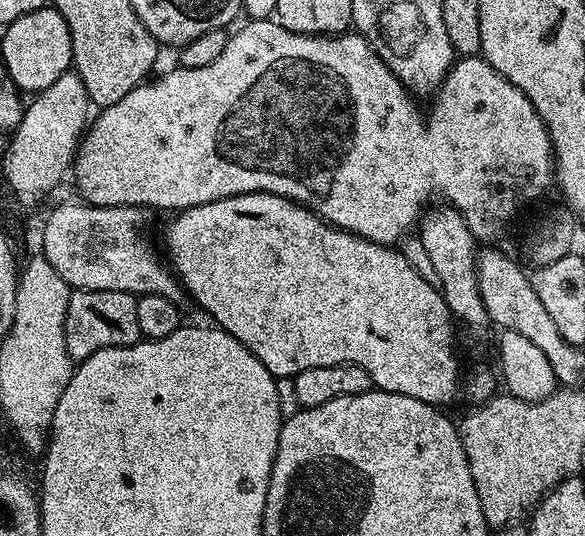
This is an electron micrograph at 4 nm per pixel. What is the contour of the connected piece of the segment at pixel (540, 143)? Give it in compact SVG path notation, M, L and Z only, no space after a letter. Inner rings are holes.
M268 18L259 19L257 21L246 21L246 26L241 26L235 32L229 34L227 40L227 48L223 48L221 55L215 59L212 64L207 64L207 68L187 68L181 66L176 68L177 70L169 70L162 78L154 77L152 80L146 80L141 85L136 86L131 92L127 92L127 96L123 96L123 100L119 100L116 104L104 107L100 111L101 114L90 121L82 139L80 146L77 147L77 157L73 159L73 165L71 167L72 177L77 177L77 190L82 199L88 205L91 206L139 206L142 208L150 208L149 206L158 206L161 210L173 210L172 212L180 212L191 208L192 206L202 206L208 202L214 202L215 200L223 200L224 198L230 198L231 196L239 196L240 194L274 194L275 196L283 196L289 198L293 202L298 202L300 206L308 206L313 213L318 214L324 222L329 222L332 226L338 226L340 230L350 230L353 234L359 235L360 238L366 238L372 242L377 242L380 246L393 246L400 243L402 239L410 233L409 230L418 225L422 219L422 215L425 214L427 207L432 203L432 198L436 194L442 194L444 201L451 205L461 214L463 220L470 228L470 232L478 243L481 244L493 244L497 237L504 232L509 226L509 221L524 208L528 202L533 202L536 198L541 198L545 194L545 189L550 185L551 187L555 182L555 159L553 156L553 145L549 139L549 133L547 128L543 124L543 120L539 116L539 112L535 112L535 108L531 104L531 100L527 100L527 96L523 96L523 92L519 92L515 88L515 84L511 84L505 77L499 72L495 72L495 68L491 68L491 64L485 61L480 56L465 56L460 60L454 61L453 67L449 70L448 76L445 78L445 83L439 87L436 94L432 95L431 102L433 107L429 110L429 115L426 118L421 118L421 114L417 111L414 95L410 94L401 81L399 81L390 70L387 68L387 64L383 64L383 60L379 60L379 56L369 46L369 42L366 38L361 37L356 32L346 32L343 34L334 34L332 36L326 36L323 34L296 34L291 32L287 28L283 28L281 23L276 20L270 20Z

